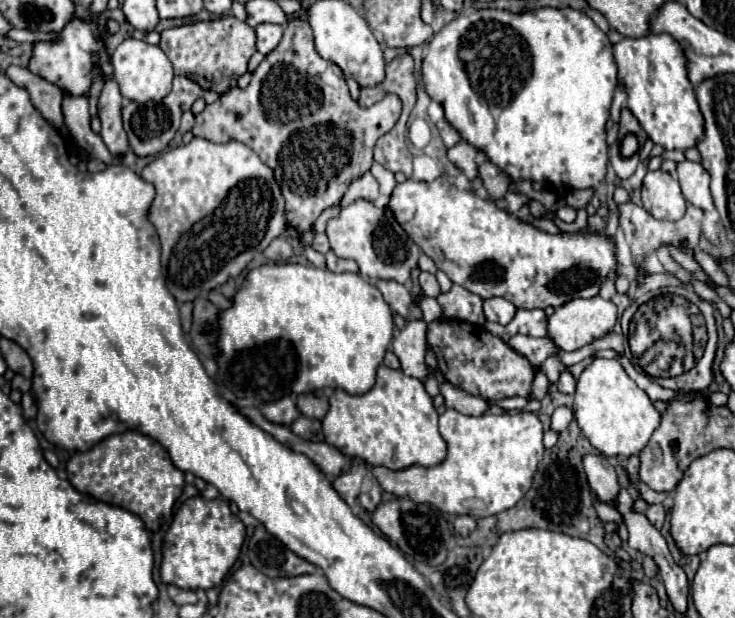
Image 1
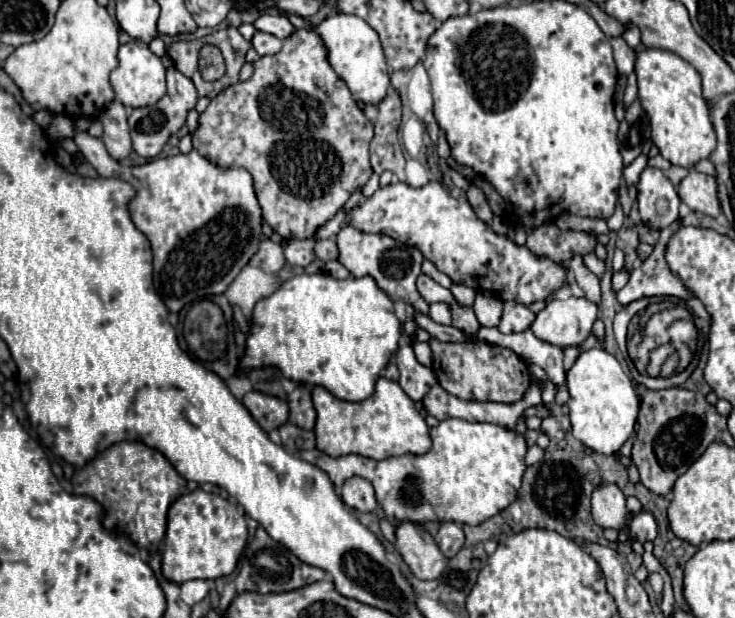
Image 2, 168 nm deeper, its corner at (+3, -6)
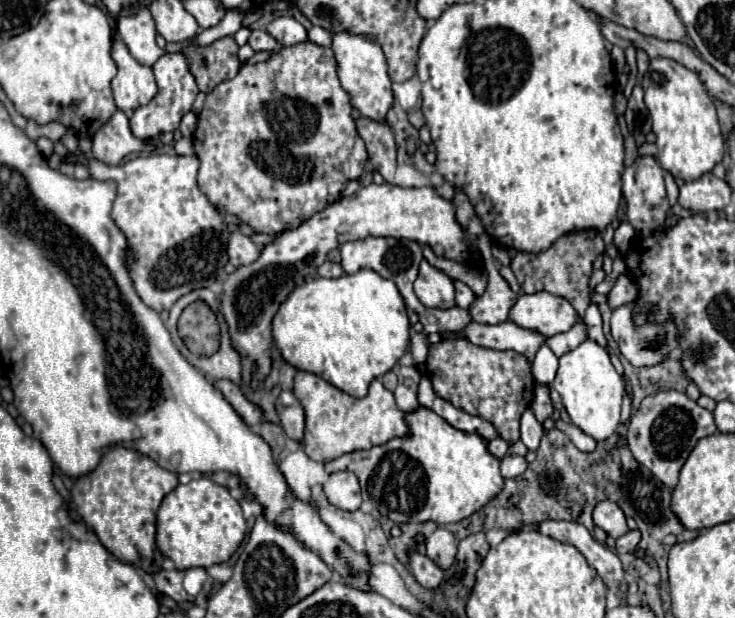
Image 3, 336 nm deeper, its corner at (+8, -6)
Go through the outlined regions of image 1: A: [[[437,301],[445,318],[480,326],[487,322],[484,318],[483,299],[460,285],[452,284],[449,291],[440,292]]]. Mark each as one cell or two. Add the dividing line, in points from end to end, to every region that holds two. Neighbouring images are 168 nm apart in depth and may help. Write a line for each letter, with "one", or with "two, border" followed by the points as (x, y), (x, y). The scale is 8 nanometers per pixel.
A: one

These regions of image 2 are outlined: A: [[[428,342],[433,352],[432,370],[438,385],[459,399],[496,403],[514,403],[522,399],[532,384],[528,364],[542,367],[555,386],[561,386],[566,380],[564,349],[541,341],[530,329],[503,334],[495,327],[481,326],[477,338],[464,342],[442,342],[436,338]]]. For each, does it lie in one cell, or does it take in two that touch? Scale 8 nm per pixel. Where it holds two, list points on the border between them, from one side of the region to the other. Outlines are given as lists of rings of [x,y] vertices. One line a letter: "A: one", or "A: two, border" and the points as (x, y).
A: two, border (477, 338), (498, 346), (510, 348), (527, 364)

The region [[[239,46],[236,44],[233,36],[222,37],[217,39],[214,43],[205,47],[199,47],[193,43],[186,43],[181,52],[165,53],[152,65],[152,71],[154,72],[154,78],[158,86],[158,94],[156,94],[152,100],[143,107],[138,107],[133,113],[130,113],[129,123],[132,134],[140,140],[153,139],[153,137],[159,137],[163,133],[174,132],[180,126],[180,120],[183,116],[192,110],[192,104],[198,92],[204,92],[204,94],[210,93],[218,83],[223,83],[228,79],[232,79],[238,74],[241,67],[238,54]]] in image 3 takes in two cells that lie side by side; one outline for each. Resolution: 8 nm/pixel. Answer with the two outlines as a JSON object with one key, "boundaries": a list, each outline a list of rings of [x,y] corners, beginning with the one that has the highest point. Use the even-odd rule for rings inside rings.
{"boundaries":[[[[233,36],[222,37],[205,47],[199,47],[191,42],[184,45],[182,52],[188,56],[190,72],[196,78],[200,92],[210,93],[218,83],[232,79],[238,74],[241,67],[241,62],[237,57],[238,50],[239,46]]],[[[164,52],[164,55],[151,68],[158,86],[158,94],[148,104],[130,113],[129,118],[132,134],[140,140],[147,141],[153,137],[158,138],[163,133],[176,131],[183,116],[192,110],[192,104],[199,92],[196,78],[190,72],[188,56],[184,52]]]]}

